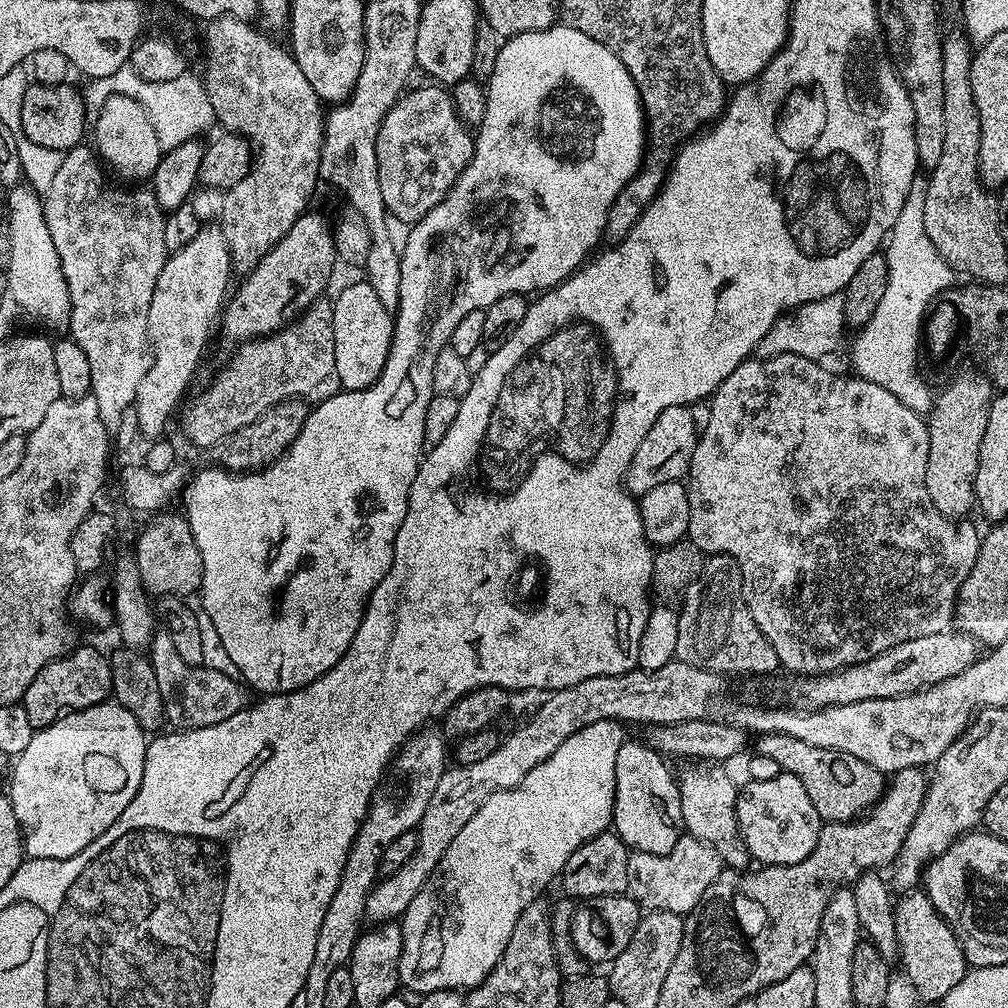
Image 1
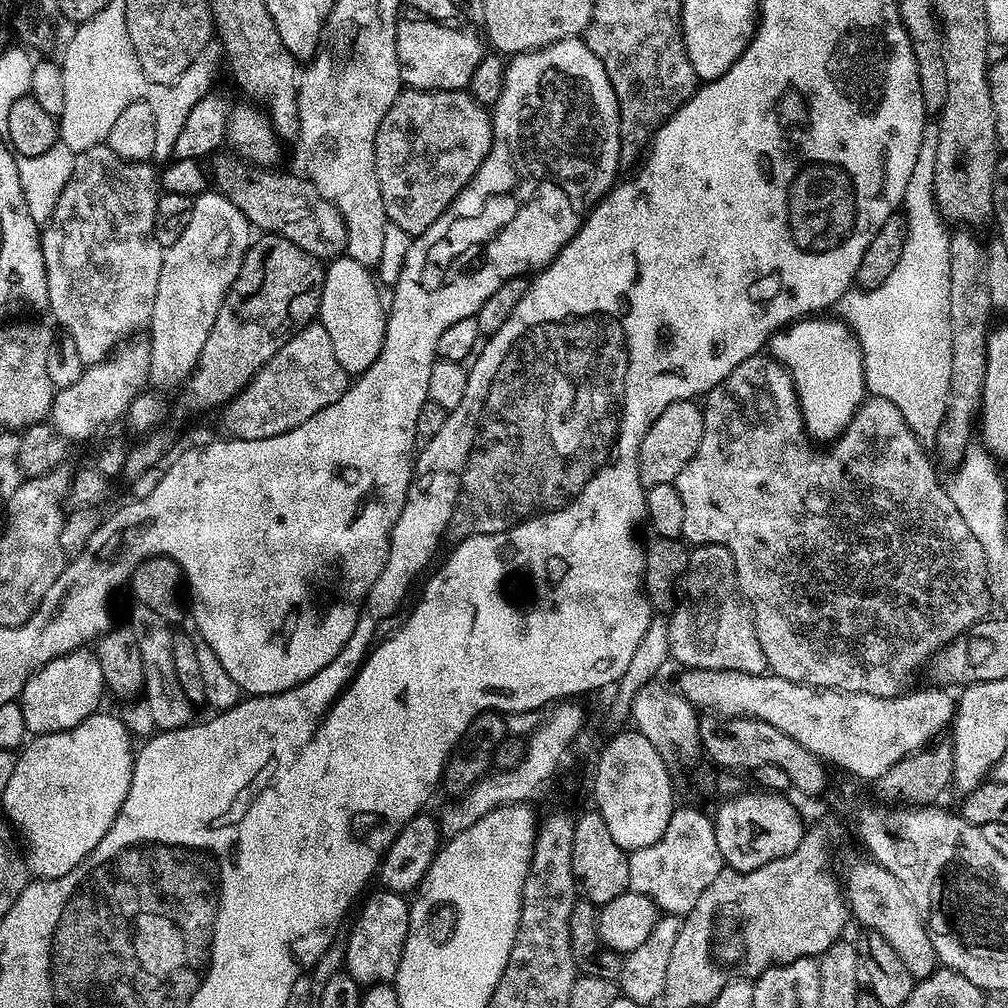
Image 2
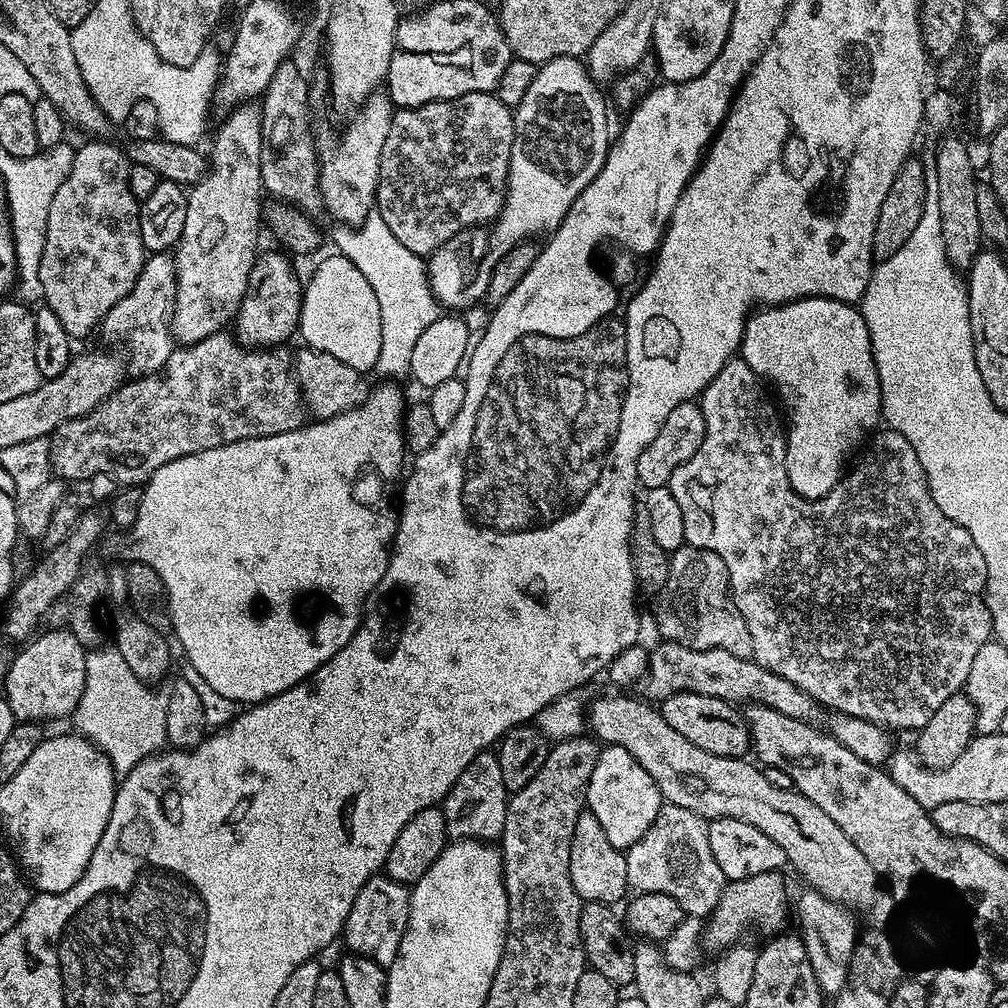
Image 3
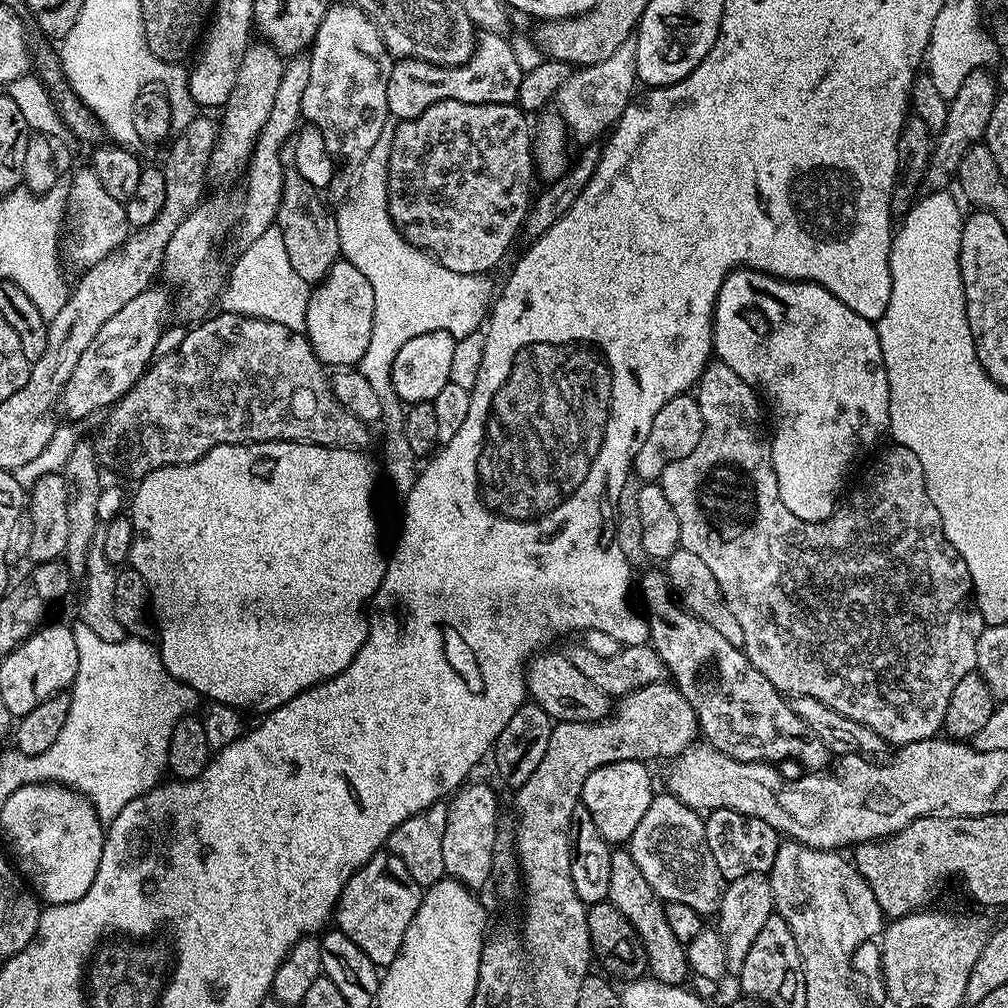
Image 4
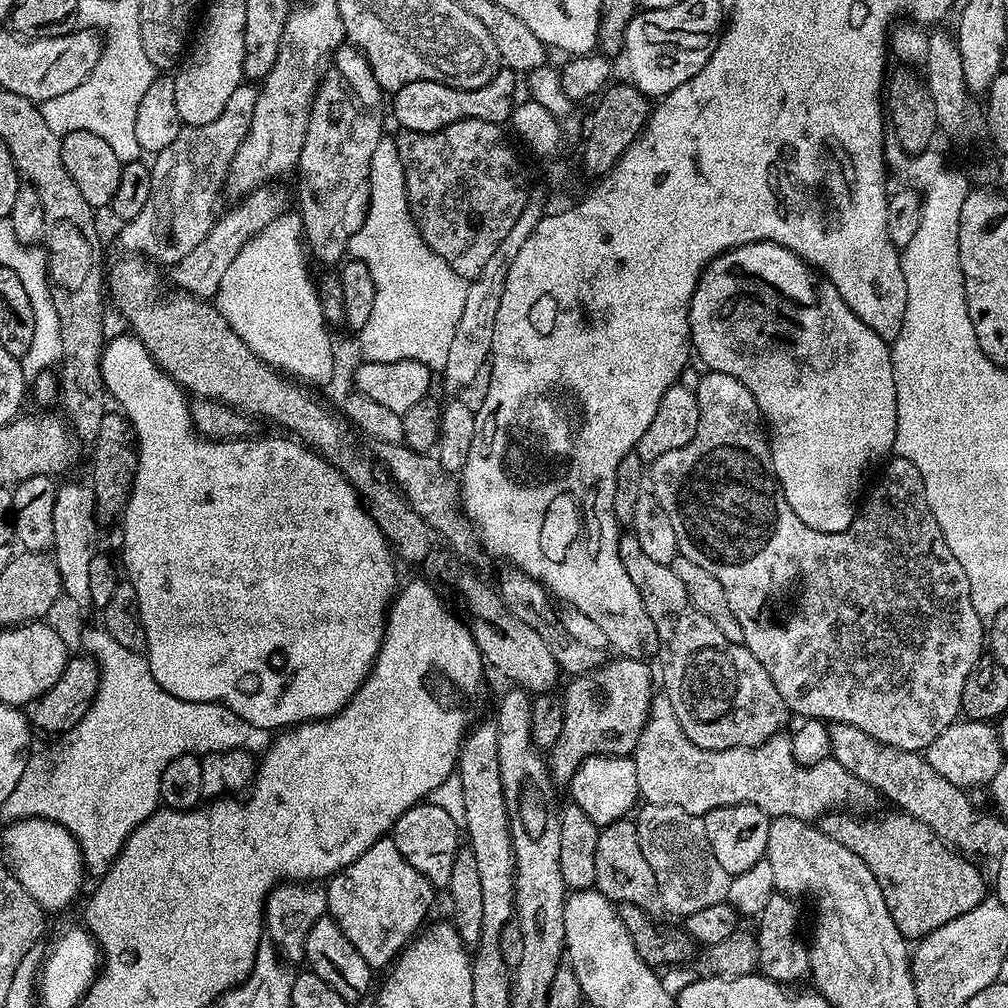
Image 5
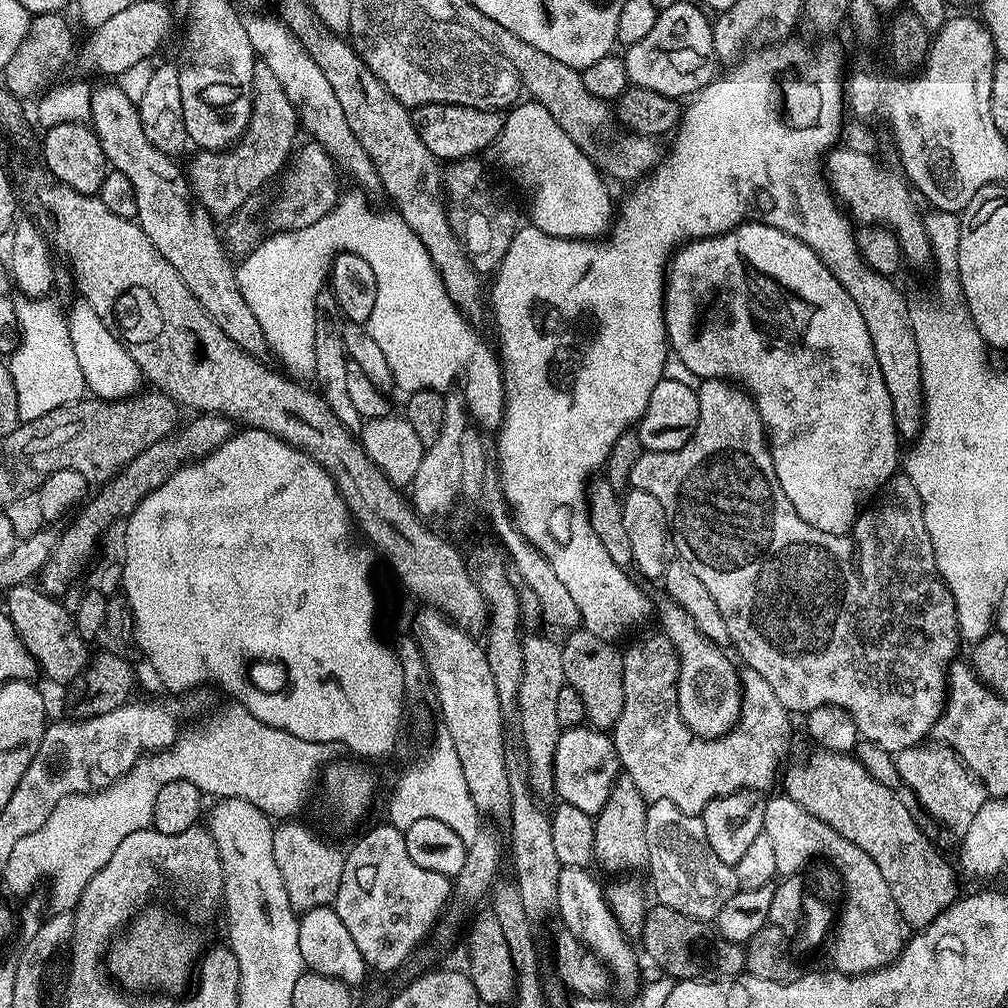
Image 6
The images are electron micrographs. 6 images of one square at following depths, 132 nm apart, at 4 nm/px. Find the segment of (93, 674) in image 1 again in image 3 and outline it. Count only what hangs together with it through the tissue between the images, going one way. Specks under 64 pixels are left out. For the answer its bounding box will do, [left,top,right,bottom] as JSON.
[2,626,88,722]

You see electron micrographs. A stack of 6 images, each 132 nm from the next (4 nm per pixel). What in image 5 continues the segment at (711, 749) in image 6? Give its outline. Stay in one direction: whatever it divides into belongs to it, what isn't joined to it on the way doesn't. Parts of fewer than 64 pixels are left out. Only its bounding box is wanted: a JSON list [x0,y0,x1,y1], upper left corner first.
[631,694,878,822]

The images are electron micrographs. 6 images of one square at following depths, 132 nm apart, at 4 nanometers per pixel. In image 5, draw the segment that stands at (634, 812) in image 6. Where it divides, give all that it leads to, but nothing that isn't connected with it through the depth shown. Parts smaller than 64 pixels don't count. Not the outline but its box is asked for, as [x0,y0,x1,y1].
[595,819,664,918]

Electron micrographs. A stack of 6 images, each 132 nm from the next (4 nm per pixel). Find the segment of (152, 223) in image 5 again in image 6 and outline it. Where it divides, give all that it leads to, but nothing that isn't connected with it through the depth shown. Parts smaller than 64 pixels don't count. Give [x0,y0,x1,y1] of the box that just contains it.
[186,60,300,220]

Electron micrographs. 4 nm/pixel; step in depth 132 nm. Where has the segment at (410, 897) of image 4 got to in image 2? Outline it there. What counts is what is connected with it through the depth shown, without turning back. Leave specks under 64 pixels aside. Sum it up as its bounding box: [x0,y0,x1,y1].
[342,891,409,986]

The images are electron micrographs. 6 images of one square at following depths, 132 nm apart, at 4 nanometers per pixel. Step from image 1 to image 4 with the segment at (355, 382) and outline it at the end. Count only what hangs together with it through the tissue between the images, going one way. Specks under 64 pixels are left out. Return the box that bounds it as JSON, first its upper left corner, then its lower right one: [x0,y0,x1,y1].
[304,258,374,366]

